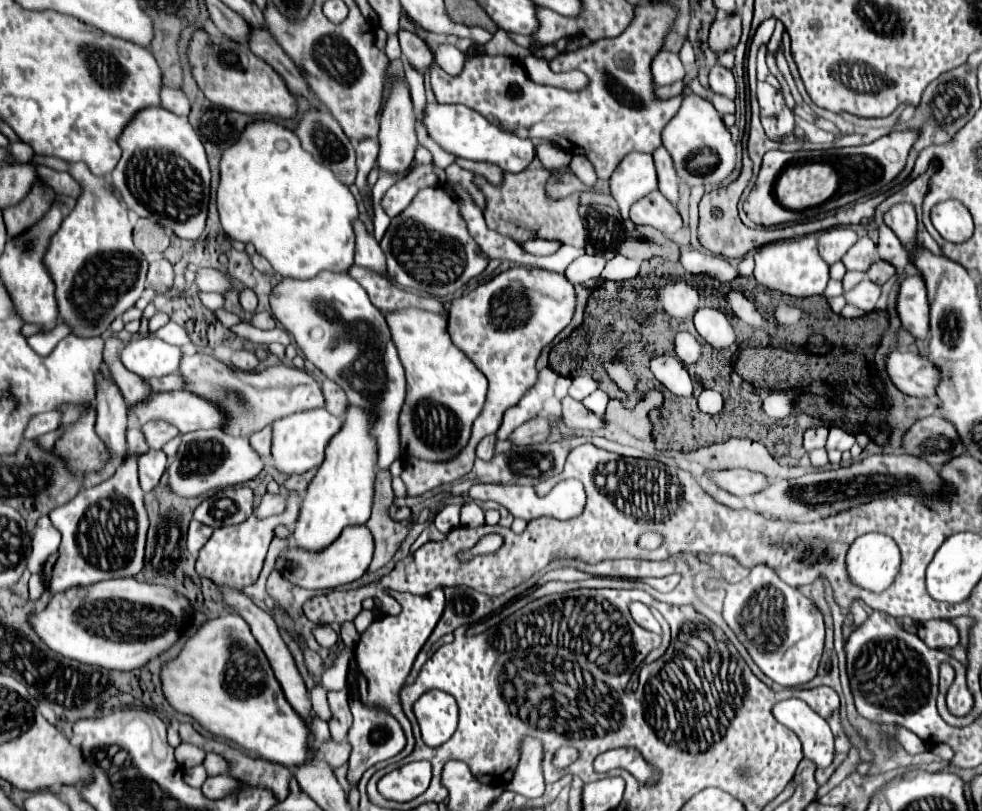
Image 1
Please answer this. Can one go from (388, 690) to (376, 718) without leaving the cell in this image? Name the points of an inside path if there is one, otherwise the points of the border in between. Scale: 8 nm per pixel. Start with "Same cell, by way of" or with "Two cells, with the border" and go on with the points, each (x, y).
Two cells, with the border (357, 692), (363, 702), (371, 706), (378, 704), (383, 707), (383, 710), (394, 715), (403, 728), (406, 745), (388, 763)

